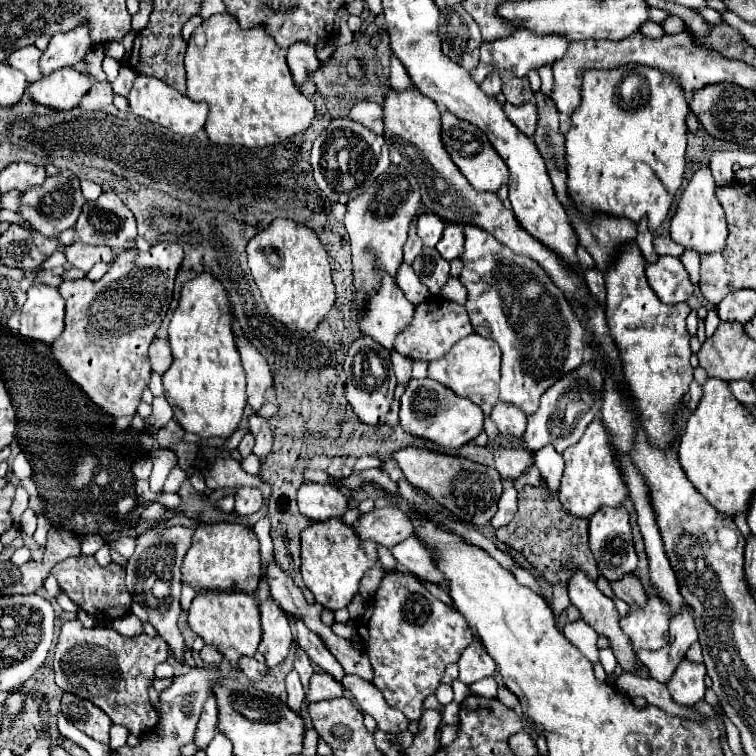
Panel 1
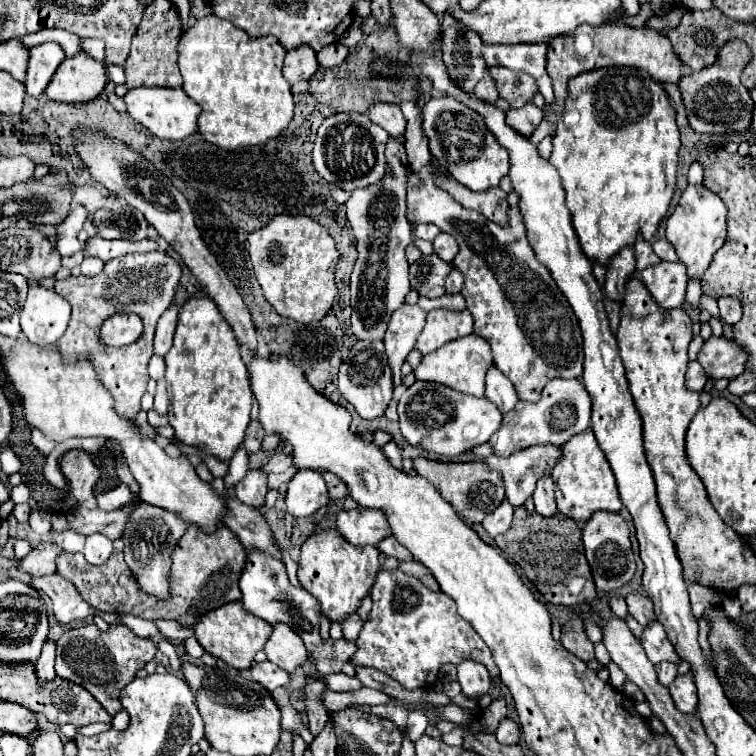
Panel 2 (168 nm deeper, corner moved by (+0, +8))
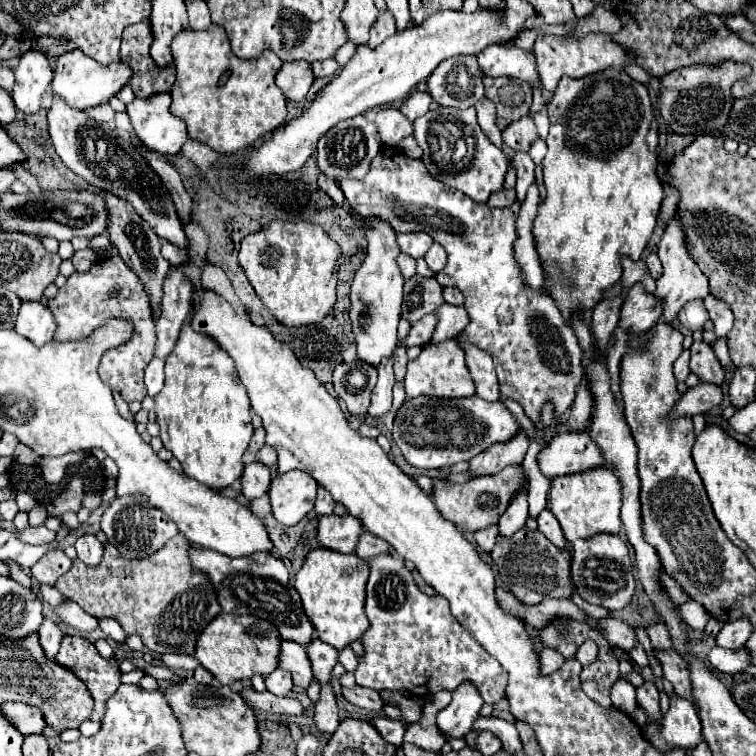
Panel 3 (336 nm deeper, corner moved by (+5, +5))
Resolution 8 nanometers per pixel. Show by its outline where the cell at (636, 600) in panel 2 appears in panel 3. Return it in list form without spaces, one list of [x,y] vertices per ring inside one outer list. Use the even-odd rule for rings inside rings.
[[[651,625],[647,629],[647,635],[649,635],[655,651],[673,651],[671,637],[669,637],[669,631],[667,631],[665,625]]]

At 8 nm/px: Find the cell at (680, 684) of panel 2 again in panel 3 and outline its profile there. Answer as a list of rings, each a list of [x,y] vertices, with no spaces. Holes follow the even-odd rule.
[[[673,695],[671,707],[665,713],[661,725],[647,723],[645,737],[661,753],[673,749],[695,749],[703,741],[703,735],[701,721],[693,703]]]

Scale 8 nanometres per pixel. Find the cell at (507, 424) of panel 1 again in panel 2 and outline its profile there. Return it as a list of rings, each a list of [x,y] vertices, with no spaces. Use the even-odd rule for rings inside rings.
[[[492,366],[486,376],[486,398],[494,402],[502,414],[514,410],[518,402],[518,394],[512,382],[496,366]]]

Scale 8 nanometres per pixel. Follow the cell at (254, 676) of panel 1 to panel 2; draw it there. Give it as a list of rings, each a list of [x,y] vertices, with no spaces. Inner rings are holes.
[[[270,660],[254,662],[250,666],[250,674],[252,674],[252,680],[260,682],[268,690],[274,690],[278,686],[286,686],[288,684],[288,672],[284,672],[282,668],[278,668]]]

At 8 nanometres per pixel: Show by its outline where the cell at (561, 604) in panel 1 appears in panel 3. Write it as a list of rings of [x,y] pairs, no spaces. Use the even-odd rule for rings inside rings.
[[[543,649],[539,661],[541,661],[541,667],[539,667],[541,675],[551,675],[557,669],[561,669],[561,665],[565,663],[565,659],[557,651],[551,651],[551,649]]]

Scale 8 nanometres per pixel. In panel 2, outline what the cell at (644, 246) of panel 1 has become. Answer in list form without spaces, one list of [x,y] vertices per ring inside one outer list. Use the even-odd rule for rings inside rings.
[[[634,244],[634,248],[636,248],[636,272],[642,272],[644,268],[660,262],[660,258],[652,252],[650,244]]]

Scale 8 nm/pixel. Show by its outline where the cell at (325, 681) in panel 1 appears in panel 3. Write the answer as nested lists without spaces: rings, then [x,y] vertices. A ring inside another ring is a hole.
[[[353,687],[353,689],[343,689],[343,697],[353,703],[355,707],[367,709],[369,713],[381,713],[381,709],[385,707],[385,701],[381,699],[379,691],[375,689],[367,689],[367,687]]]

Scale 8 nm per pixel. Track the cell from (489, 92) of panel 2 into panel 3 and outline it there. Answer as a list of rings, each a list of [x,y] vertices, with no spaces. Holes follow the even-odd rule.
[[[481,99],[477,105],[477,121],[479,121],[479,127],[483,129],[483,133],[491,139],[491,143],[499,149],[503,149],[503,141],[501,141],[501,131],[499,127],[495,125],[495,105],[489,101],[489,99]]]

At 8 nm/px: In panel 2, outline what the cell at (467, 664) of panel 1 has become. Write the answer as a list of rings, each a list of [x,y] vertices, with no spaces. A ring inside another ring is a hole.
[[[464,660],[462,664],[458,664],[458,682],[462,686],[462,694],[466,694],[468,698],[480,698],[488,692],[492,678],[484,664]]]

